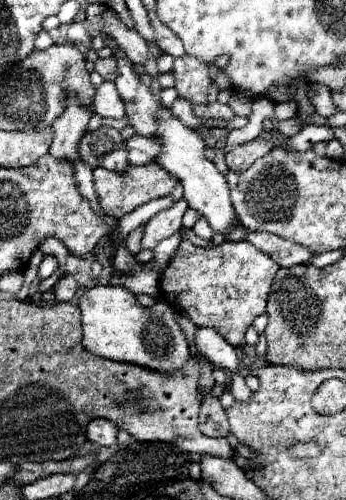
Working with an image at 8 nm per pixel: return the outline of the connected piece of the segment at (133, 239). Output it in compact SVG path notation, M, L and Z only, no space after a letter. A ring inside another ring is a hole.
M139 227L139 229L135 229L135 231L131 231L131 233L127 235L125 245L127 245L127 249L129 249L129 253L131 253L131 255L137 255L137 253L141 251L141 245L139 245L141 235L143 235L143 227Z

